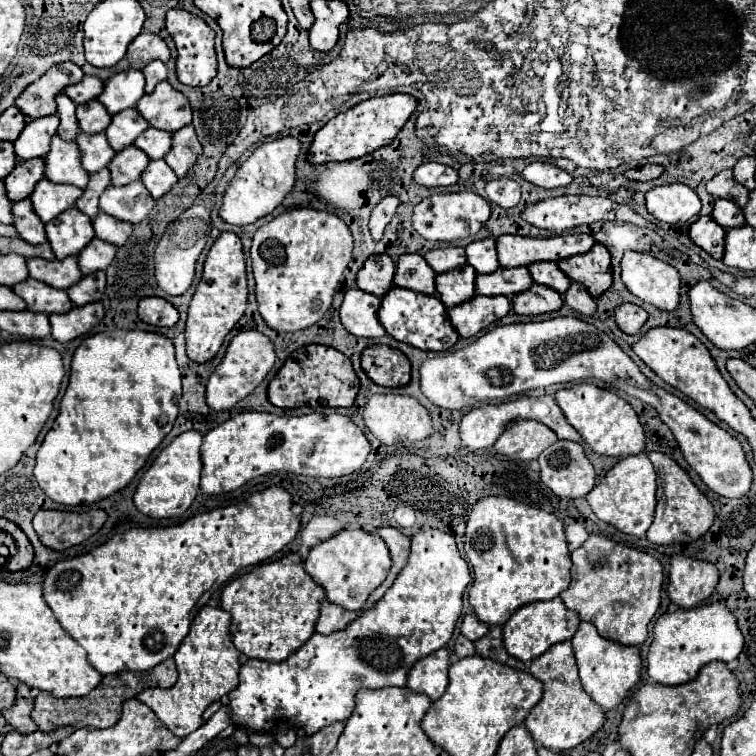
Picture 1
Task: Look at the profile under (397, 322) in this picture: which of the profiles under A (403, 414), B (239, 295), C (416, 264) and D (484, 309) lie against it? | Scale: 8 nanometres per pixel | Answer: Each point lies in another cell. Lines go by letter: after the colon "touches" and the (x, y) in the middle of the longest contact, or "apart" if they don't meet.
A: apart
B: apart
C: touches (413, 290)
D: touches (452, 323)

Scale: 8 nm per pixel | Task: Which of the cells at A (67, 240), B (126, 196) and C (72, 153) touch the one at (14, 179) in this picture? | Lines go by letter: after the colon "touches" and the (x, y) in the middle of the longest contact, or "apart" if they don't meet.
A: apart
B: apart
C: touches (43, 167)

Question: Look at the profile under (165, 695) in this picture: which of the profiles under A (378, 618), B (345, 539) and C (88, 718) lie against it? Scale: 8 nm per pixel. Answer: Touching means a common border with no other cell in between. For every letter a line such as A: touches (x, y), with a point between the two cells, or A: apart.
A: touches (238, 681)
B: apart
C: touches (160, 687)

